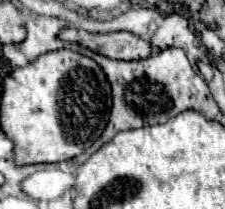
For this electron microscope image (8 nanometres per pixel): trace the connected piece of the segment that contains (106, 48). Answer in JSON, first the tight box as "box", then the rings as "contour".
{"box":[57,27,151,61],"contour":[[[67,27],[63,29],[57,37],[61,37],[63,41],[69,43],[79,43],[85,45],[87,49],[105,55],[109,59],[125,59],[125,61],[133,61],[133,59],[147,59],[151,55],[151,43],[133,35],[133,33],[87,33],[83,29],[75,29],[75,27]]]}

